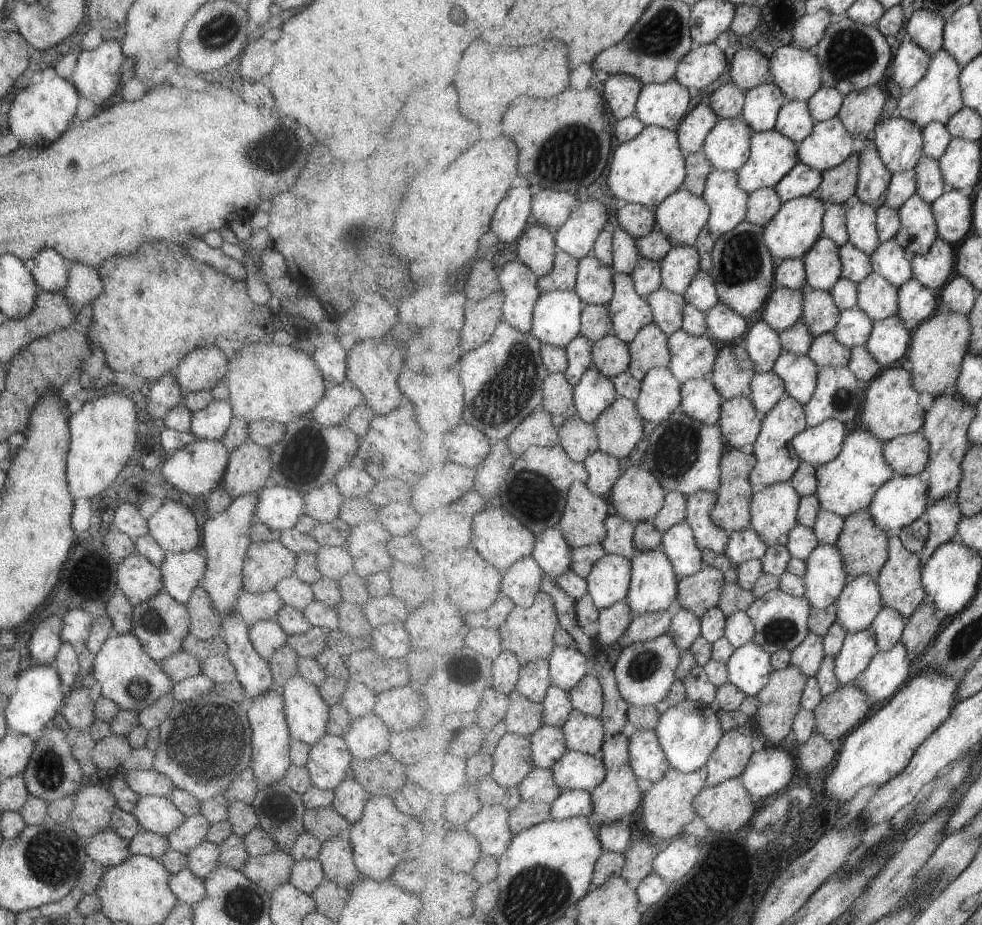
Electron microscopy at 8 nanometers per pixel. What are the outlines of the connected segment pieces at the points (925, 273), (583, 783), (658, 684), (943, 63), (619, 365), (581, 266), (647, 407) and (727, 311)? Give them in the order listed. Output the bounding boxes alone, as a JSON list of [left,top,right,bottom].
[[912,239,958,290],[552,750,608,793],[615,635,682,705],[897,49,966,129],[592,335,630,379],[575,254,615,305],[636,367,683,424],[707,302,749,347]]

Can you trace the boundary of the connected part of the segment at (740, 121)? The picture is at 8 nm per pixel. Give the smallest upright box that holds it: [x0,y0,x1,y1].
[704,118,754,171]

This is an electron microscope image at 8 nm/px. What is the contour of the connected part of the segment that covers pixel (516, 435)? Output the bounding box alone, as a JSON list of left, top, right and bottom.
[507,406,561,457]

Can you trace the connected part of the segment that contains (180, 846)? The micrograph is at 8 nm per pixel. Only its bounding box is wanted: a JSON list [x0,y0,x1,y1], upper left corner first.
[166,813,209,854]

